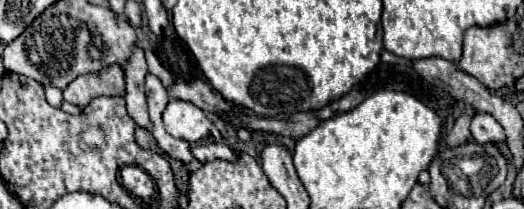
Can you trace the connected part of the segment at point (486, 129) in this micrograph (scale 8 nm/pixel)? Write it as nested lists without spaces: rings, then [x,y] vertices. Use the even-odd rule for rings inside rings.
[[[477,113],[473,123],[471,123],[471,135],[479,143],[499,143],[505,141],[503,127],[487,113]]]

